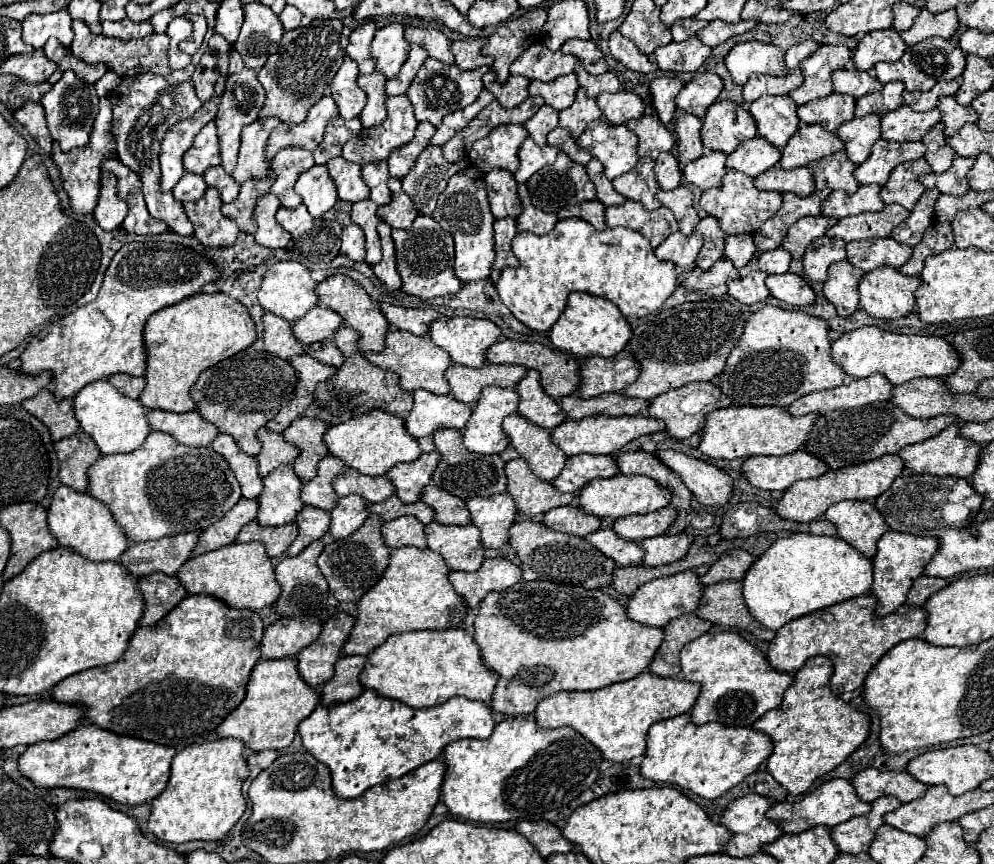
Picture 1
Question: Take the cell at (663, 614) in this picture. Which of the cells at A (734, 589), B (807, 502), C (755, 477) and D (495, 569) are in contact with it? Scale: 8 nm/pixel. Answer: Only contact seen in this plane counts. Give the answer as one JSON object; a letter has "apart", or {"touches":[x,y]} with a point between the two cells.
{"A":{"touches":[700,599]},"B":"apart","C":"apart","D":"apart"}

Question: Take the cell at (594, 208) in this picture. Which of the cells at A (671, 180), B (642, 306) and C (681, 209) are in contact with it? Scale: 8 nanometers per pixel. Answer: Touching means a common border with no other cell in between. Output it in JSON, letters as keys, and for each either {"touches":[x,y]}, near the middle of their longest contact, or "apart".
{"A":"apart","B":{"touches":[586,222]},"C":"apart"}

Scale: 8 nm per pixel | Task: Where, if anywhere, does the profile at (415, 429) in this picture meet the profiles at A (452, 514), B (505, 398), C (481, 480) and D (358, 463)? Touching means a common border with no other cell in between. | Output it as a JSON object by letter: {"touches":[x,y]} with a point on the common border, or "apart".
{"A":"apart","B":{"touches":[469,417]},"C":{"touches":[445,428]},"D":{"touches":[407,430]}}

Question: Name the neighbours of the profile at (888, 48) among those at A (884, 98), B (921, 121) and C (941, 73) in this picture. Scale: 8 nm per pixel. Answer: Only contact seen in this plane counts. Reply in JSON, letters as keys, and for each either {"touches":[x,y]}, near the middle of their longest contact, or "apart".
{"A":"apart","B":"apart","C":{"touches":[890,61]}}

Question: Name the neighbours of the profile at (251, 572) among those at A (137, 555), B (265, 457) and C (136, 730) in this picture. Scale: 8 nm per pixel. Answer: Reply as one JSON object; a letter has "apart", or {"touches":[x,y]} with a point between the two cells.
{"A":{"touches":[181,566]},"B":"apart","C":{"touches":[223,601]}}

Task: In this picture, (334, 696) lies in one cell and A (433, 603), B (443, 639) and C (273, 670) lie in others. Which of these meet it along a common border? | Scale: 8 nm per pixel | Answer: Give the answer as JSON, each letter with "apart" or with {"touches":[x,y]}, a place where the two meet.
{"A":{"touches":[354,654]},"B":{"touches":[360,673]},"C":{"touches":[320,696]}}

